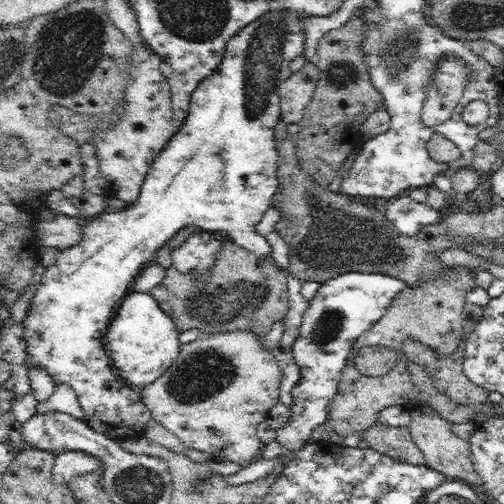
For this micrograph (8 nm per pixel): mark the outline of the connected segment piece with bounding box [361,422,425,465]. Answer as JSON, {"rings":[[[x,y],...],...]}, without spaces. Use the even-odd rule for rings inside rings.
{"rings":[[[376,422],[361,434],[368,447],[382,454],[410,464],[425,464],[424,453],[413,441],[409,426],[394,427]]]}

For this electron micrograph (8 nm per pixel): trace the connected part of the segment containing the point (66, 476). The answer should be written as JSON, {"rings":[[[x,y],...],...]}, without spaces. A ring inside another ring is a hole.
{"rings":[[[70,451],[56,455],[54,468],[52,468],[52,481],[54,483],[68,484],[73,476],[89,472],[102,473],[102,461],[96,455],[84,451]]]}

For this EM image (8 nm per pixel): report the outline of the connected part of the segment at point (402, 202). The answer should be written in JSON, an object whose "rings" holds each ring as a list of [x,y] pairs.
{"rings":[[[401,196],[390,202],[384,212],[388,220],[402,234],[414,236],[428,225],[440,222],[439,212],[425,202],[416,202],[410,196]]]}

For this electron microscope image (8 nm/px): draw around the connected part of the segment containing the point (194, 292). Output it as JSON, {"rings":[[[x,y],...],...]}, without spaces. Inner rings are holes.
{"rings":[[[234,241],[222,243],[214,264],[210,266],[210,275],[206,279],[196,277],[195,272],[180,272],[173,266],[165,269],[164,280],[149,290],[149,294],[158,301],[160,309],[176,324],[178,331],[198,329],[201,334],[213,335],[232,331],[247,330],[264,338],[274,324],[282,321],[289,308],[287,271],[278,268],[276,261],[269,256],[256,256]]]}

